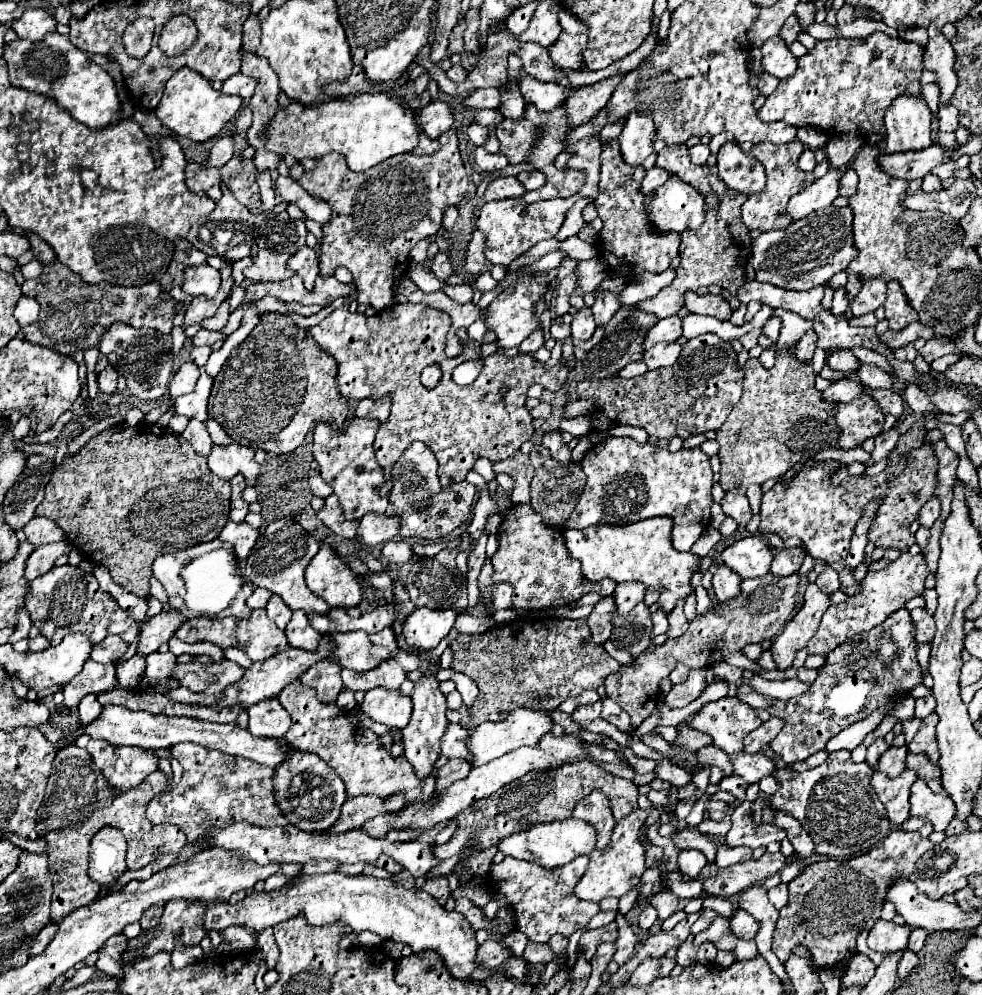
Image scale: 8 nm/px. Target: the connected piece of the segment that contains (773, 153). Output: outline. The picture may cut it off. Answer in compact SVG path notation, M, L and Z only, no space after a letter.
M799 140L789 142L785 146L775 146L771 142L761 142L753 146L749 154L755 156L765 166L767 184L765 184L765 192L761 192L759 196L749 196L747 202L741 206L741 220L749 230L765 232L765 230L775 230L775 228L787 228L791 224L791 218L785 216L785 206L789 198L813 184L813 176L797 168L797 158L801 152L803 152L803 144Z

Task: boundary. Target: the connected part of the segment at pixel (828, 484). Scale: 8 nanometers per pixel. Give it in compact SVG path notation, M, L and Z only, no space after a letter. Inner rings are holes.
M929 444L913 450L909 456L909 466L893 480L889 480L885 472L877 476L849 476L845 464L841 462L803 468L789 484L775 484L769 492L765 492L761 502L761 532L775 532L783 540L789 536L803 540L809 556L823 560L833 570L837 570L841 588L853 596L857 594L859 584L853 580L853 570L847 568L845 556L865 502L877 496L881 498L879 512L871 526L871 542L875 546L899 548L905 552L911 544L915 544L915 536L909 534L909 526L919 518L921 506L933 496L935 470L937 460Z

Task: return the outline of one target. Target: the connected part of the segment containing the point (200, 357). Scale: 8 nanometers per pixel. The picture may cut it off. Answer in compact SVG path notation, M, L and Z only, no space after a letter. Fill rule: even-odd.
M199 346L199 348L193 348L193 350L191 350L189 360L191 360L193 364L197 364L199 368L203 368L203 366L207 364L209 354L211 354L211 348L209 348L209 346Z

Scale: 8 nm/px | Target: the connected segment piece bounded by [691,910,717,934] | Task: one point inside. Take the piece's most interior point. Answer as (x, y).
(706, 918)

